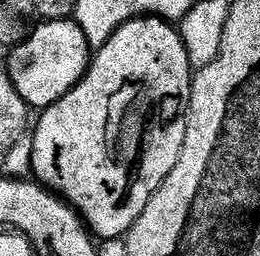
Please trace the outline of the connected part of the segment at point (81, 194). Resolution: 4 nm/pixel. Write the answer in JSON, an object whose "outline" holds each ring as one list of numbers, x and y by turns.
{"outline":[[140,17,131,19,125,26,116,29,107,39,107,43,98,48,94,54,91,66,81,82,74,87,65,97,61,97,53,105,42,108,39,124,34,124,35,140,31,143,31,167,35,170,34,178,42,186,50,189,54,194,62,197,79,212,92,236,100,240,123,239,130,232,141,213,145,213,145,205,149,205,151,198,161,189,165,177,173,173,177,161,183,152,185,137,187,136,187,120,191,113,191,84,193,82,193,68,190,53,183,40,180,28,174,22,158,17]]}

